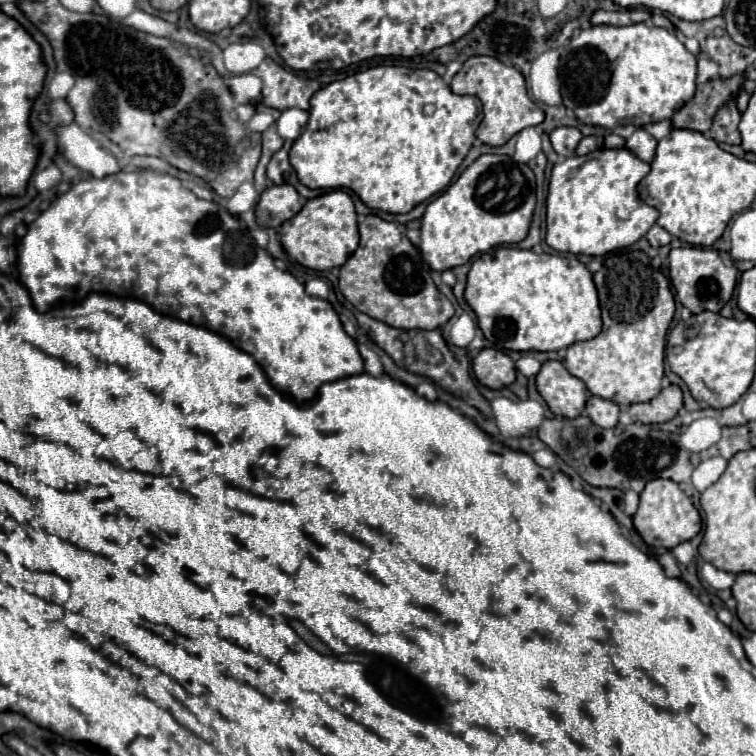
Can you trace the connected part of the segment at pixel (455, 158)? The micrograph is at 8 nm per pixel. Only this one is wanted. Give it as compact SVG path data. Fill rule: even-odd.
M376 66L336 80L310 98L310 120L302 136L292 144L290 164L298 180L308 188L348 188L370 208L404 214L450 184L472 148L474 132L480 122L480 100L476 96L454 94L436 72L404 66Z

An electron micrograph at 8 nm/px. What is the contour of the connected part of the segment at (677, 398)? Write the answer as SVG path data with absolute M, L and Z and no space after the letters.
M674 384L666 386L654 400L632 404L628 414L634 422L642 424L660 424L672 420L682 408L682 390Z

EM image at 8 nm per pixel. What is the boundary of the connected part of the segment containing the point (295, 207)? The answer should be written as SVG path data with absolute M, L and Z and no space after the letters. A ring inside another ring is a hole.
M290 184L270 186L260 194L256 204L256 222L260 228L278 228L302 210L300 194Z

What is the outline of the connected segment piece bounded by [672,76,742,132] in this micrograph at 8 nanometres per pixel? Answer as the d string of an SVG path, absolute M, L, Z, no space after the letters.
M732 76L730 80L714 78L696 88L696 94L686 102L674 116L674 128L690 128L698 132L708 132L716 110L742 88L742 78Z

